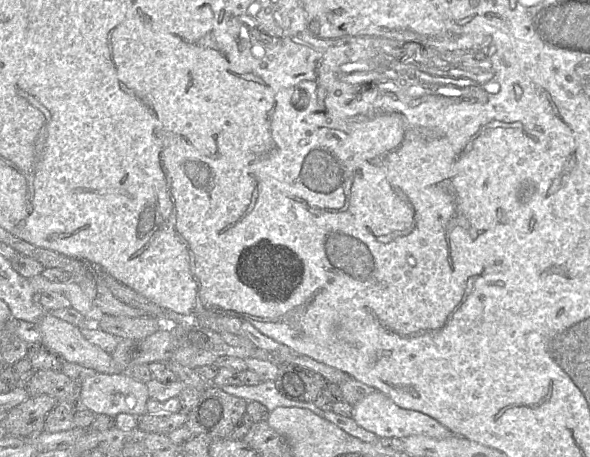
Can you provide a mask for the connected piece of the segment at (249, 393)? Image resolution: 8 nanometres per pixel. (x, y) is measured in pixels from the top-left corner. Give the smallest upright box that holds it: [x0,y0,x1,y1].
[220,381,324,418]

